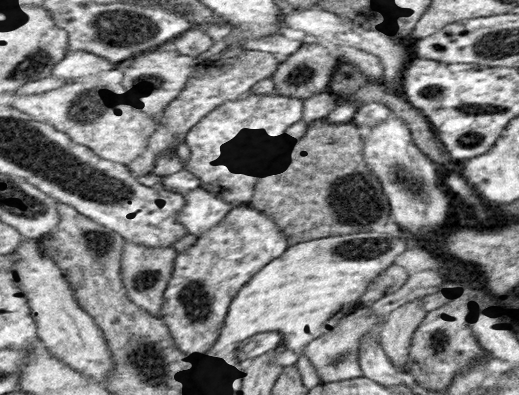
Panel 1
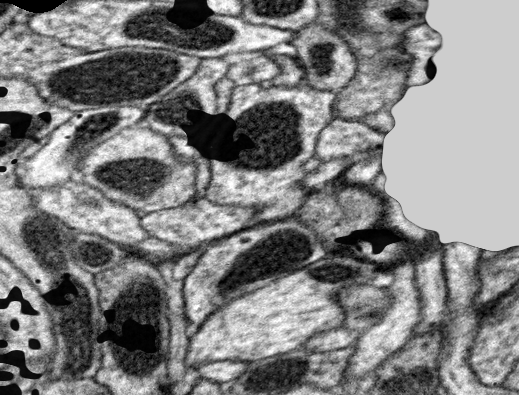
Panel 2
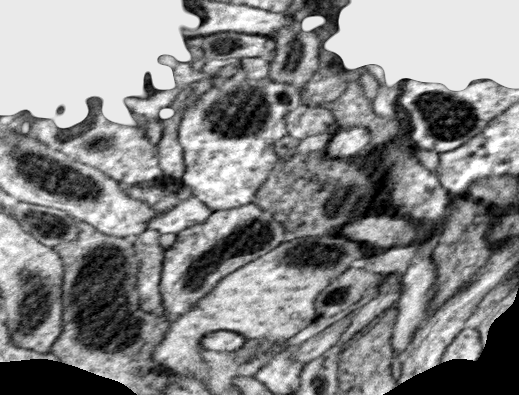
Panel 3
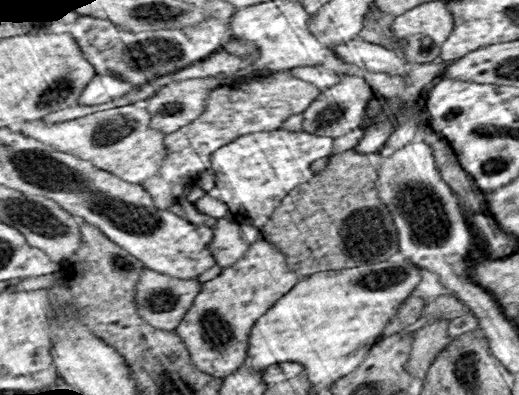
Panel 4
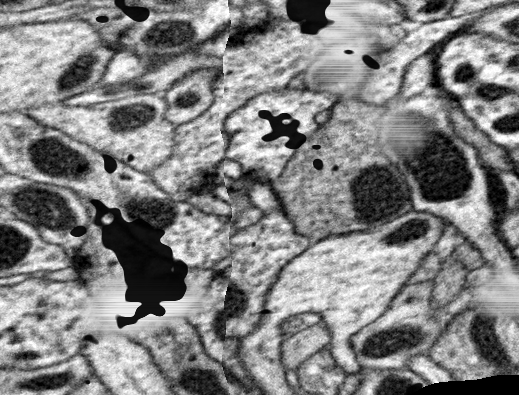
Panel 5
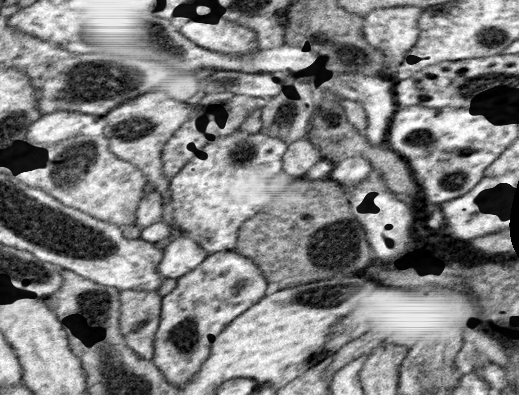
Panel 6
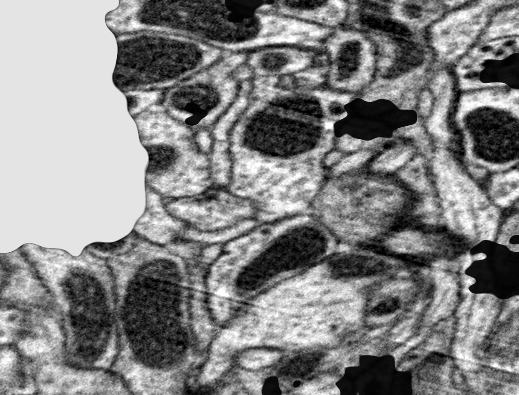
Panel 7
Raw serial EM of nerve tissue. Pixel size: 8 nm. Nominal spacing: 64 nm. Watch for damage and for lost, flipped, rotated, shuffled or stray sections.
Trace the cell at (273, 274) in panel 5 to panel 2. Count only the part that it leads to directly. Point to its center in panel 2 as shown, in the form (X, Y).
(239, 264)

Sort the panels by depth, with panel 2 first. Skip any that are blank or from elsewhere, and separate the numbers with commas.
2, 7, 3, 6, 1, 4, 5

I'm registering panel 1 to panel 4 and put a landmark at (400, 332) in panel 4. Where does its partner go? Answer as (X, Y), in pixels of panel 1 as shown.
(384, 301)

